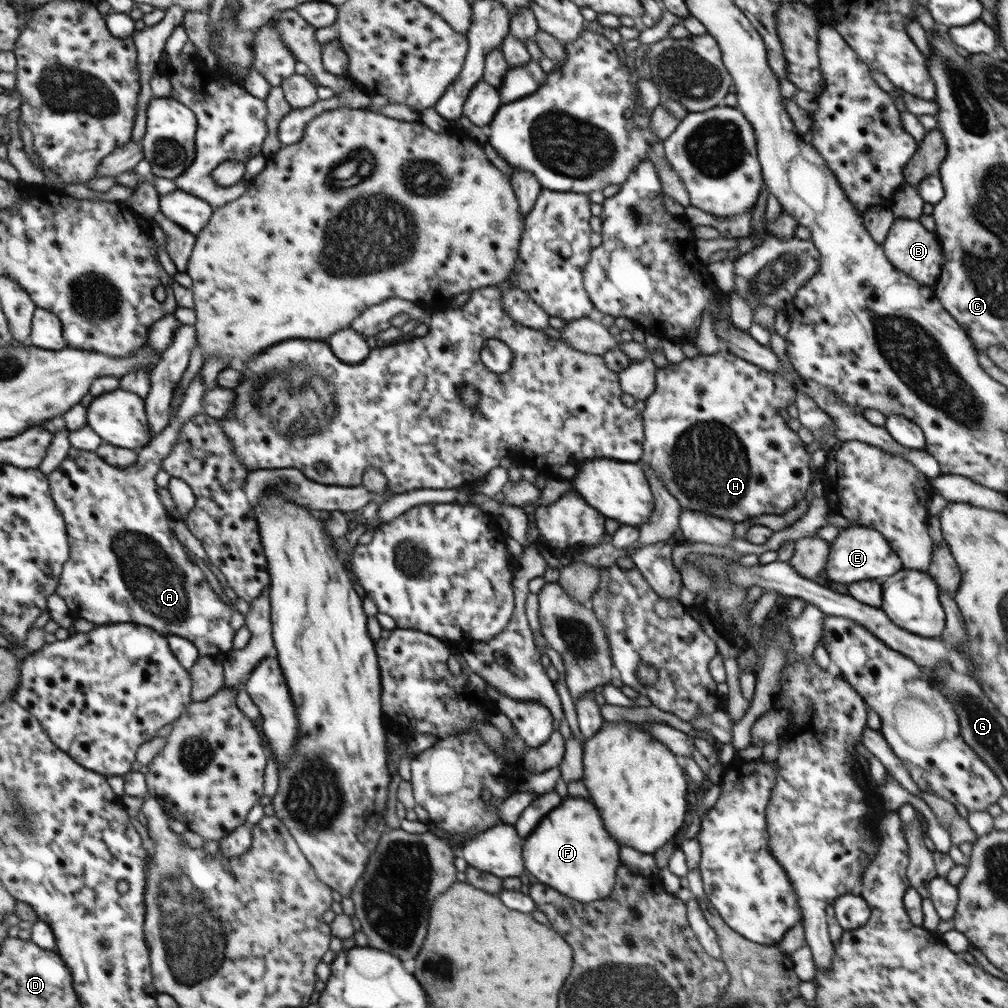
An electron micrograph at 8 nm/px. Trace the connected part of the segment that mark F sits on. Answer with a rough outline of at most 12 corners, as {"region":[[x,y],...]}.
{"region":[[567,796],[522,841],[532,878],[586,903],[616,884],[620,846]]}

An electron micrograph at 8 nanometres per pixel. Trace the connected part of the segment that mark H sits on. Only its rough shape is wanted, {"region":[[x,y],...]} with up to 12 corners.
{"region":[[723,349],[657,368],[640,458],[681,510],[784,515],[797,390]]}

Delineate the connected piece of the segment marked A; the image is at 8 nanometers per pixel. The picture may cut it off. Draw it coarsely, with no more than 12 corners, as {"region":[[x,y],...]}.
{"region":[[204,376],[136,466],[72,447],[52,474],[73,618],[232,650],[224,604],[154,476],[204,414]]}

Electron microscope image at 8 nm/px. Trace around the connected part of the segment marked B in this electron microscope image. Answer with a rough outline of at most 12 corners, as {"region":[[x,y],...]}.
{"region":[[897,218],[882,244],[888,260],[933,287],[941,243],[919,219]]}

